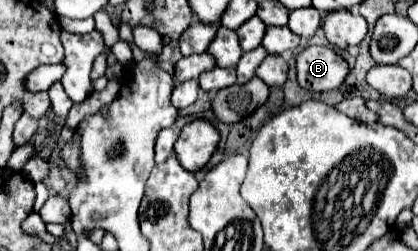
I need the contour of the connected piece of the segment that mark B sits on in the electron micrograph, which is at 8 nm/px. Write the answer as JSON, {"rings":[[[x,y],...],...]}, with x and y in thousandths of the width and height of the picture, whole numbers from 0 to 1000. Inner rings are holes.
{"rings":[[[744,179],[711,219],[711,315],[715,339],[744,363],[792,363],[806,355],[835,275],[816,219],[787,187]]]}

